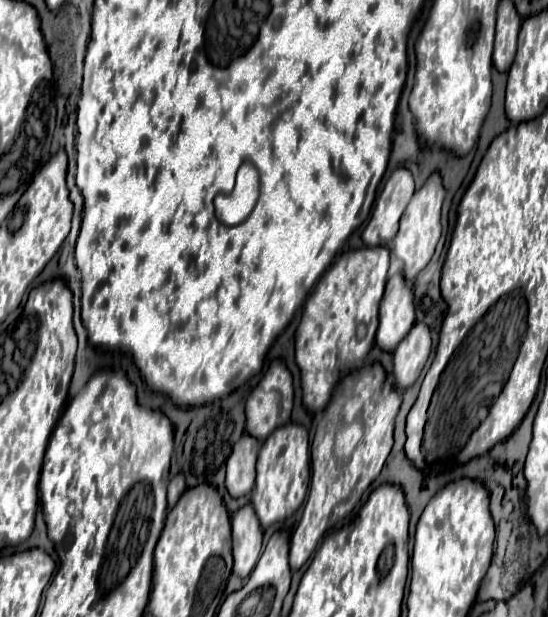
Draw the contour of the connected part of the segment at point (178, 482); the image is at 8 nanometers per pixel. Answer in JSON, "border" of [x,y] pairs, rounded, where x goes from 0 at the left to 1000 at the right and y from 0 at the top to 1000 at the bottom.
{"border":[[[325,767],[321,773],[310,776],[307,783],[307,825],[314,825],[321,818],[321,812],[328,809],[328,802],[339,796],[339,783],[336,783],[336,770]]]}

